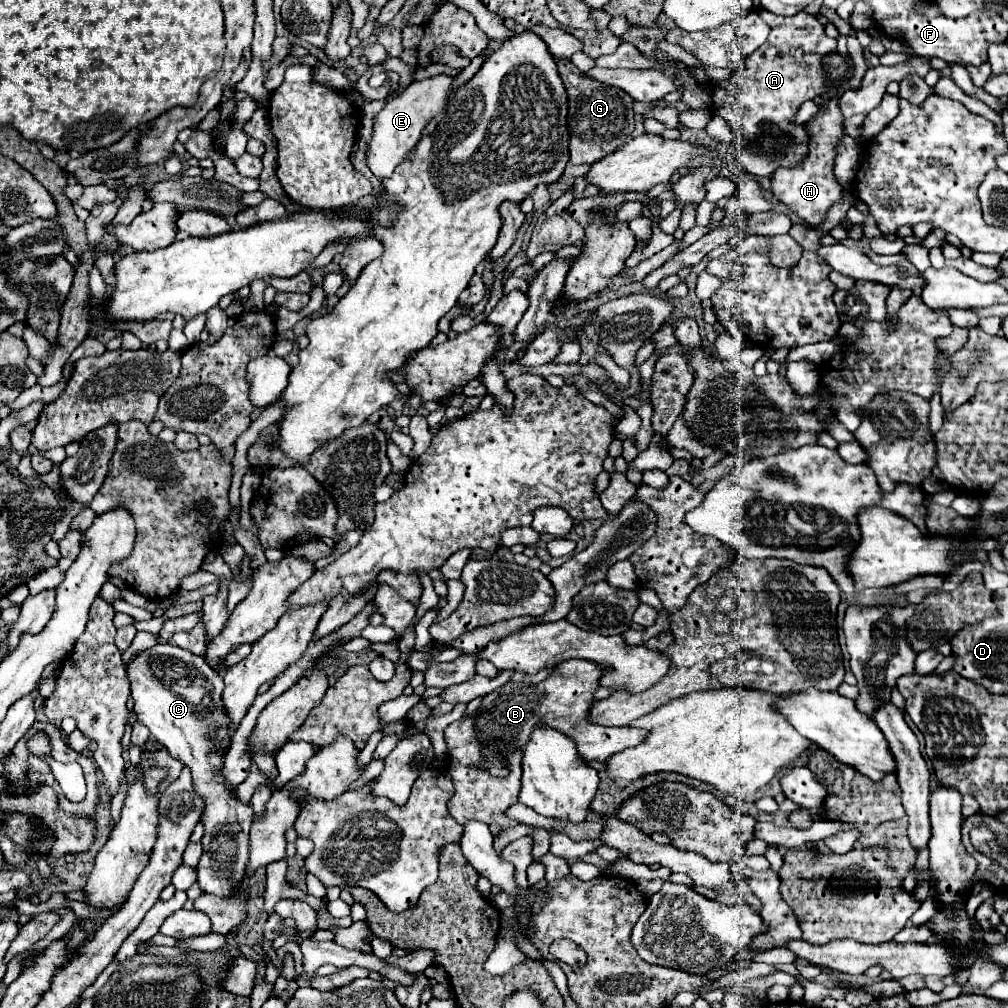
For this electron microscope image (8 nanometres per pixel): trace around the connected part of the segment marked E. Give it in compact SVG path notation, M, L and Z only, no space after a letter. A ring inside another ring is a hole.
M436 75L430 79L414 81L398 97L390 99L382 107L382 111L374 117L372 137L370 137L368 149L366 149L366 163L378 179L392 175L394 167L398 163L402 163L406 153L410 153L414 149L414 145L422 137L422 129L426 127L426 123L432 117L436 117L436 113L440 113L440 109L446 105L450 85L452 85L452 77L448 77L448 75Z

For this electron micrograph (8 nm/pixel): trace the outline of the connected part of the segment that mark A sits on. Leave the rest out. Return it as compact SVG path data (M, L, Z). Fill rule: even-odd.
M770 13L770 35L768 41L756 49L742 71L736 71L726 81L714 83L714 111L720 115L736 135L736 159L746 173L758 177L772 177L778 167L792 167L796 159L804 159L804 149L808 145L808 131L796 127L794 119L800 105L806 99L818 99L824 93L824 55L836 53L836 39L824 33L824 25L814 15L796 13L792 17L778 17Z

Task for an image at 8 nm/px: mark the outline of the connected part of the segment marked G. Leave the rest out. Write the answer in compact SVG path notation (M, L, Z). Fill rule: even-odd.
M556 59L558 73L566 85L570 111L568 111L568 129L570 129L570 161L574 165L592 165L594 161L610 155L618 147L630 141L634 131L634 111L632 97L624 91L588 79L576 65L568 59Z

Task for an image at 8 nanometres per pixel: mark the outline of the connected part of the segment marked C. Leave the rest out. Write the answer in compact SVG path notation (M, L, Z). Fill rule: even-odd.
M164 643L142 651L126 667L134 713L144 723L152 737L156 737L168 753L192 771L196 793L204 799L204 811L200 823L204 825L202 857L196 867L200 889L218 897L232 895L236 885L244 877L248 863L248 831L252 823L252 807L236 797L234 787L226 785L224 779L224 755L216 755L220 745L208 739L208 727L224 723L222 705L222 675L208 667L204 657L192 655L176 645Z

